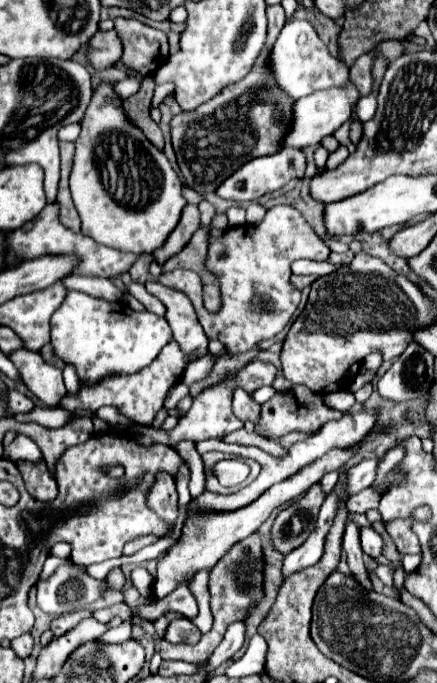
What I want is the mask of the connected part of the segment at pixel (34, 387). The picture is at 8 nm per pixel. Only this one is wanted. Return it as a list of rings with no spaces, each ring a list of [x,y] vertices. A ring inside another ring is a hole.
[[[18,350],[10,356],[10,360],[18,368],[20,380],[28,386],[28,390],[36,394],[46,406],[56,408],[66,394],[62,370],[46,362],[40,352]]]

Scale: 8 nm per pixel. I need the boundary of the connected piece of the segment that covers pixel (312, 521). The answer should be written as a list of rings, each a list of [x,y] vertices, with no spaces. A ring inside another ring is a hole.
[[[316,484],[300,500],[278,512],[270,528],[274,550],[278,550],[280,554],[288,554],[292,552],[292,548],[304,544],[312,528],[316,528],[316,512],[320,510],[324,498],[326,494],[320,490],[320,484]]]

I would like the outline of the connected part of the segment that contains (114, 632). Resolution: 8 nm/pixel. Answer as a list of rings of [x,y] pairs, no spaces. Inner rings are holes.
[[[124,622],[122,626],[112,628],[104,636],[96,638],[96,642],[100,642],[100,644],[118,644],[118,642],[130,640],[130,630],[132,630],[132,622]]]

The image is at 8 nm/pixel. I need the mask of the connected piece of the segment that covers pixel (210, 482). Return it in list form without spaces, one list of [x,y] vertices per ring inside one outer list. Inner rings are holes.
[[[208,476],[208,478],[206,478],[206,490],[210,490],[210,492],[220,492],[220,494],[232,494],[232,492],[238,492],[240,486],[236,486],[236,488],[224,488],[214,476]]]

